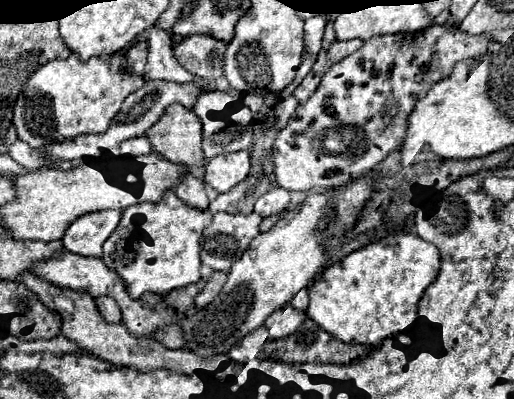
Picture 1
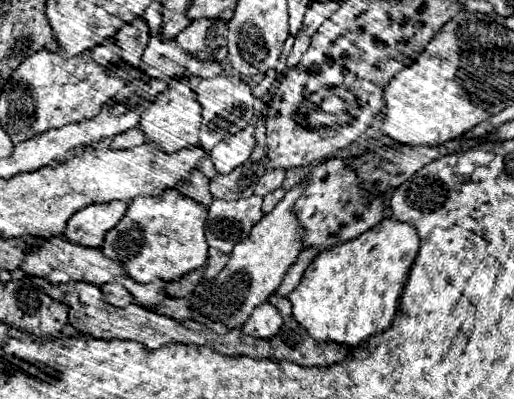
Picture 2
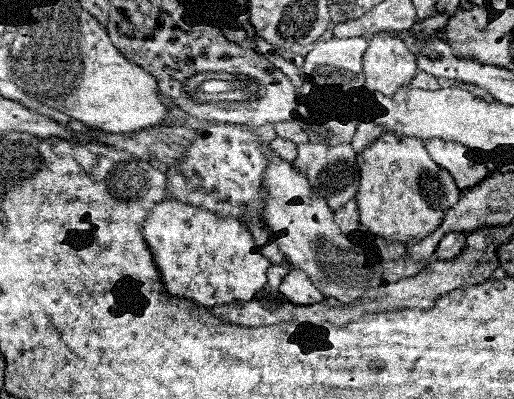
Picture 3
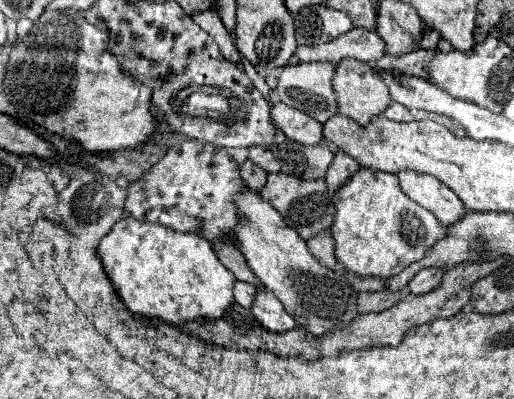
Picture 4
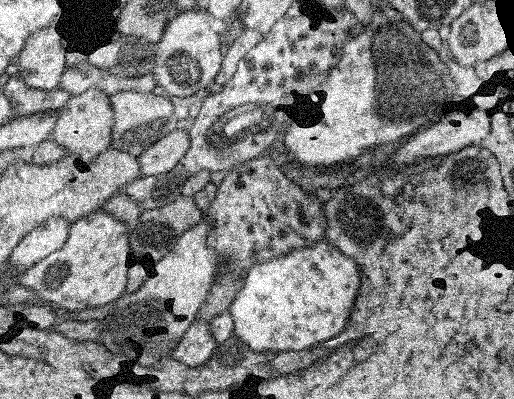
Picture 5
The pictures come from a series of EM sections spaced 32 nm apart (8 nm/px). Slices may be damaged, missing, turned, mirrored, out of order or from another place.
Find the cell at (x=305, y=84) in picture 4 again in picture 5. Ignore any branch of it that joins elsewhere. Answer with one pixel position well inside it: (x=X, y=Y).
(x=143, y=119)

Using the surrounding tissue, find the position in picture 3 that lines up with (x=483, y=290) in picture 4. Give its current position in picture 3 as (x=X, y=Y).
(x=510, y=254)

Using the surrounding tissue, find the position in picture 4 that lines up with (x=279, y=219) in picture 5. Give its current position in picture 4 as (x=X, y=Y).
(x=169, y=197)

